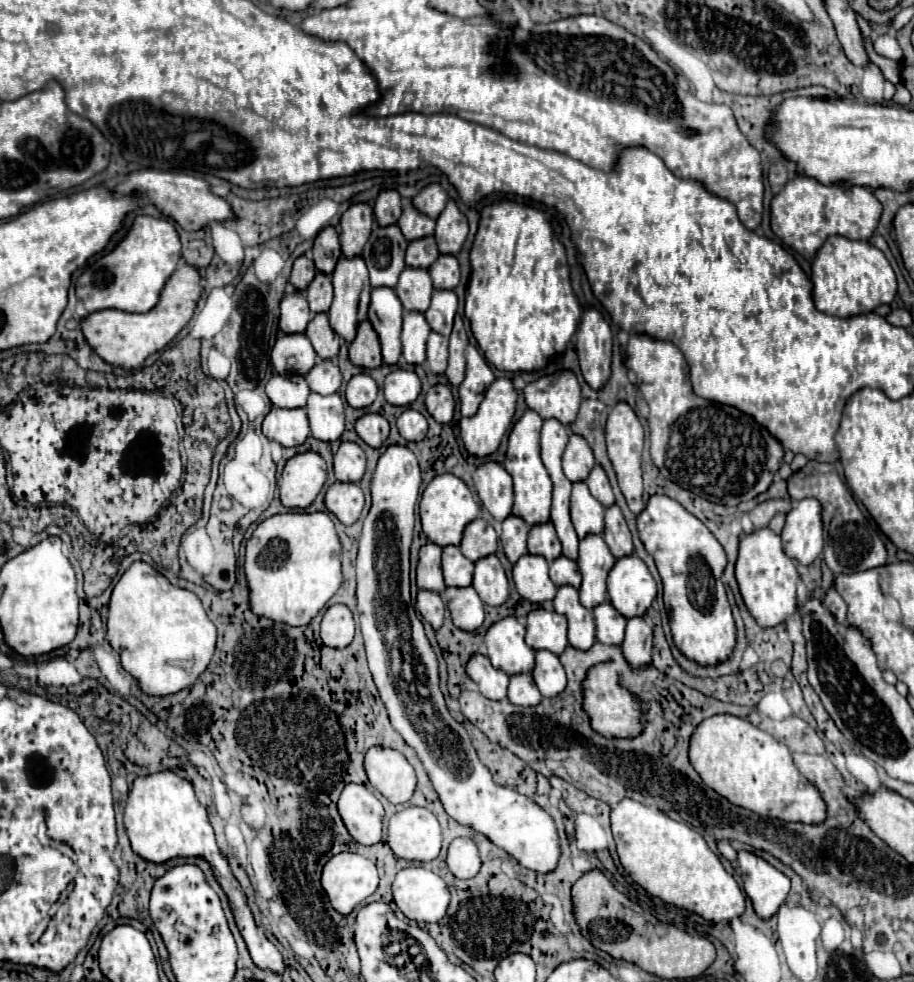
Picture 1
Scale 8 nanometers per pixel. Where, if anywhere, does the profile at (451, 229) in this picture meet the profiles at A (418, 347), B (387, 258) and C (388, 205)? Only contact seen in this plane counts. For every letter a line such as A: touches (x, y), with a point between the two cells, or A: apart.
A: apart
B: apart
C: apart

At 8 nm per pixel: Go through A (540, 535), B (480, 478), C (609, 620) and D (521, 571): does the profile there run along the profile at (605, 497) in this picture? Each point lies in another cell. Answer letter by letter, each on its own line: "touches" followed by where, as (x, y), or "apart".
A: apart
B: apart
C: apart
D: apart

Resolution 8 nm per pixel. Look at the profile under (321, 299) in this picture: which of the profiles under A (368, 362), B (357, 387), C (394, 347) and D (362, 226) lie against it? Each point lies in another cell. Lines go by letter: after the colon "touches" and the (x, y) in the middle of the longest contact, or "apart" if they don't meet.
A: apart
B: apart
C: apart
D: apart

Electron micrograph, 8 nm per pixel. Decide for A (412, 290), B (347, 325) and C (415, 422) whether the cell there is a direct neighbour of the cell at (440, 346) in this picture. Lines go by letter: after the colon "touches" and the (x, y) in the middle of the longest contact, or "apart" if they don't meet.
A: apart
B: apart
C: apart

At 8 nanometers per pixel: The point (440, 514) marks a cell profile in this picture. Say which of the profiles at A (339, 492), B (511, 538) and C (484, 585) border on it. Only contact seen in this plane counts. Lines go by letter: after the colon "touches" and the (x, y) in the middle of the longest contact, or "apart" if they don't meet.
A: apart
B: apart
C: apart

